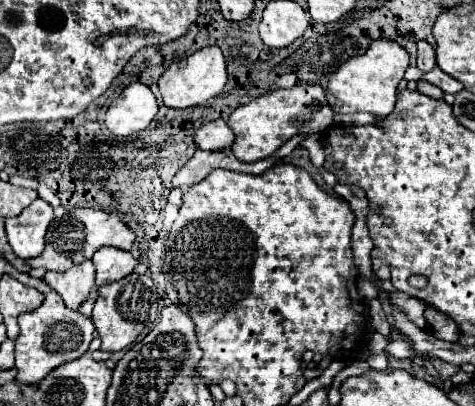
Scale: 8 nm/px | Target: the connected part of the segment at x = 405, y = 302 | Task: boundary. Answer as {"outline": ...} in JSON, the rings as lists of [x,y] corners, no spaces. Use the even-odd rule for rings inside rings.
{"outline":[[[394,292],[394,294],[392,294],[392,302],[394,302],[396,306],[400,306],[418,328],[424,328],[424,326],[426,326],[424,316],[422,316],[422,312],[424,312],[426,306],[424,306],[420,300],[416,300],[416,298],[412,298],[412,296],[406,296],[406,294],[400,294],[400,292]]]}

